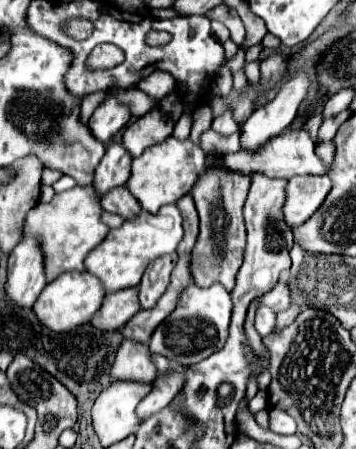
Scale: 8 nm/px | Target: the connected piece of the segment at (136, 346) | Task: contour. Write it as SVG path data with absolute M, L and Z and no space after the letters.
M122 341L116 359L110 367L112 381L136 381L136 383L150 383L156 377L156 367L150 361L150 351L142 343Z

